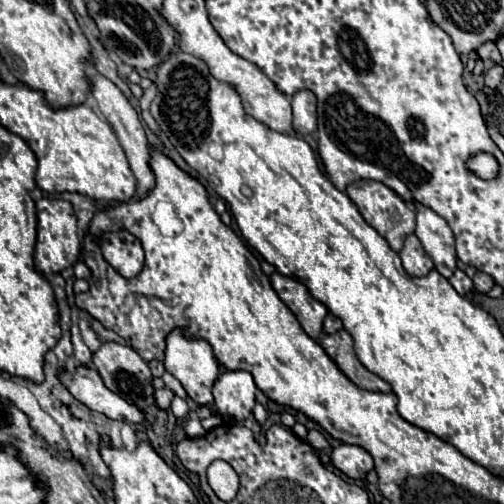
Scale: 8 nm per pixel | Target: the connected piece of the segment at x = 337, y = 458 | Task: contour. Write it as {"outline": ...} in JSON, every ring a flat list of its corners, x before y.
{"outline":[[341,443,331,453,333,465,351,479,365,479,365,475,375,467,373,457,359,445]]}

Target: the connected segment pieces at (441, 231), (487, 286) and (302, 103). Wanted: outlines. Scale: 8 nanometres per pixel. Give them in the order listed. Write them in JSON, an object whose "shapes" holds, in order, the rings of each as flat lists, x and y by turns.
{"shapes":[[[411,201,411,205,415,207,417,213,417,229,415,235,419,237,423,249,429,253,429,257,435,263,435,269,443,275,443,277,451,277,451,273,455,271,455,237,453,231,449,229,447,221,443,217,439,217,435,211,431,211,429,207]],[[477,271,475,277,473,277,473,285,475,285,475,289,477,289,479,293,487,293,487,291,491,291,491,287,495,285,495,281,493,281,491,275,487,275,487,273,483,273,483,271]],[[301,89,291,97,293,127,301,135,311,135,317,129,317,99,311,91]]]}

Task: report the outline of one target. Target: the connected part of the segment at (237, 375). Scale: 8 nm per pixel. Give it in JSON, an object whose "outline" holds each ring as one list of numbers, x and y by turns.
{"outline":[[225,371,213,387,217,413,229,421,247,419,255,405,255,391,257,387,247,371]]}

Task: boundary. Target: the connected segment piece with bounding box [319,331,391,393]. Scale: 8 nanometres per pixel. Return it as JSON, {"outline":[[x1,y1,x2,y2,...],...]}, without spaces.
{"outline":[[337,331,333,335,325,335,321,341,325,353,337,363,337,367,359,387,365,391,381,391,391,393,391,385,385,383,381,377,367,371,357,355,353,353,353,339,347,331]]}

